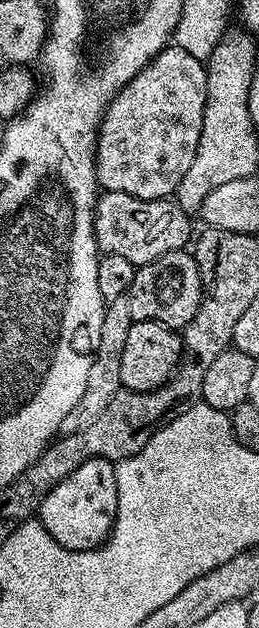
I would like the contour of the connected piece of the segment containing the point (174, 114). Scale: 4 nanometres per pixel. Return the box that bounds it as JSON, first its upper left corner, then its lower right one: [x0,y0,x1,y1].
[94,44,206,200]

